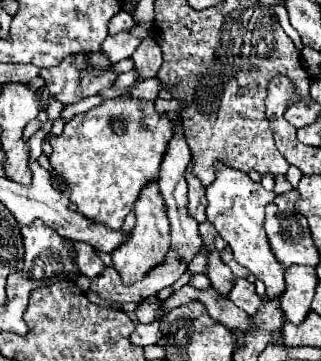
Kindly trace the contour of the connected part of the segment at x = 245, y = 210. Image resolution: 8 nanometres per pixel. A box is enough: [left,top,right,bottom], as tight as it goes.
[207,164,285,298]

